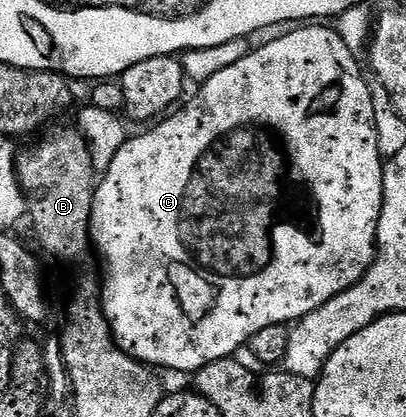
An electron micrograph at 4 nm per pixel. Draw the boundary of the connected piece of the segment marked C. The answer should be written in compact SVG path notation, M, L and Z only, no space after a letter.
M313 22L308 26L294 27L297 28L294 32L289 32L286 36L277 36L274 40L267 41L262 48L254 47L247 54L247 58L243 58L243 62L235 62L235 66L227 66L227 70L219 70L219 74L215 74L215 78L211 78L206 84L202 84L196 89L197 93L189 101L186 102L185 100L172 114L166 115L160 122L154 123L152 125L154 128L150 132L141 132L138 136L130 135L126 139L124 146L119 150L119 154L115 154L115 162L111 162L111 166L100 177L93 194L89 238L92 251L97 251L97 256L101 259L101 268L99 267L100 275L103 277L101 309L105 311L109 329L113 331L113 340L127 355L138 360L140 364L147 364L154 370L170 368L173 372L195 374L203 366L207 366L211 362L236 357L237 352L248 345L249 339L255 334L259 334L259 330L264 330L266 326L275 326L276 324L292 325L307 314L311 314L319 306L326 304L331 298L338 296L343 290L355 286L363 279L373 261L376 260L377 227L383 210L383 174L385 173L385 165L382 156L379 154L379 142L375 134L375 106L371 106L369 80L366 77L361 77L361 68L357 65L358 57L347 46L347 42L343 42L341 35L332 27L324 28L321 24L324 23Z

